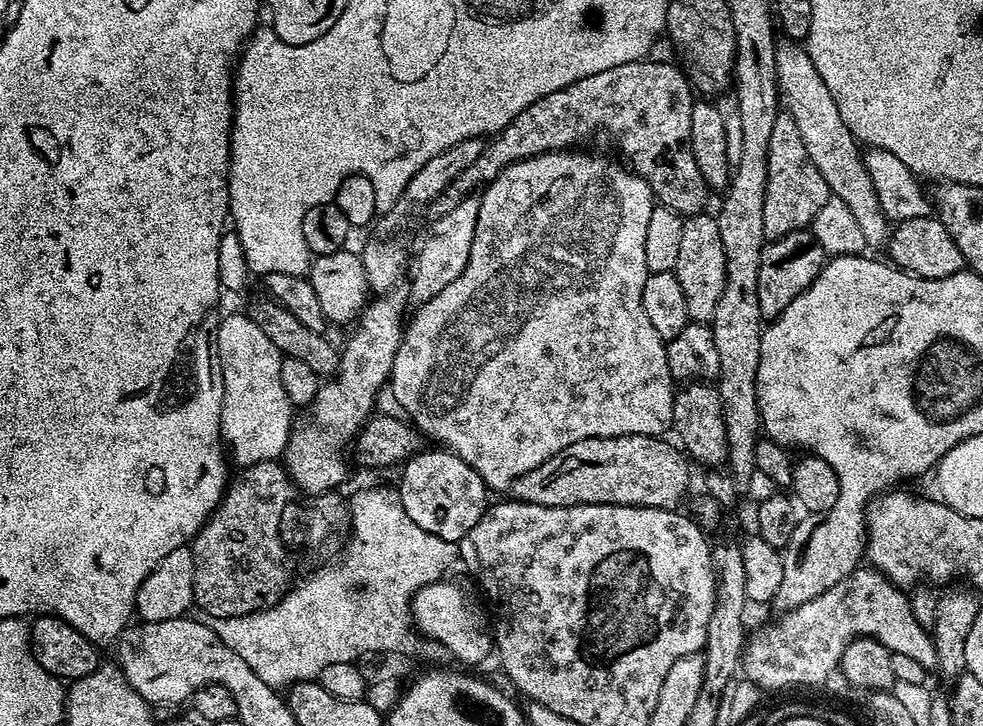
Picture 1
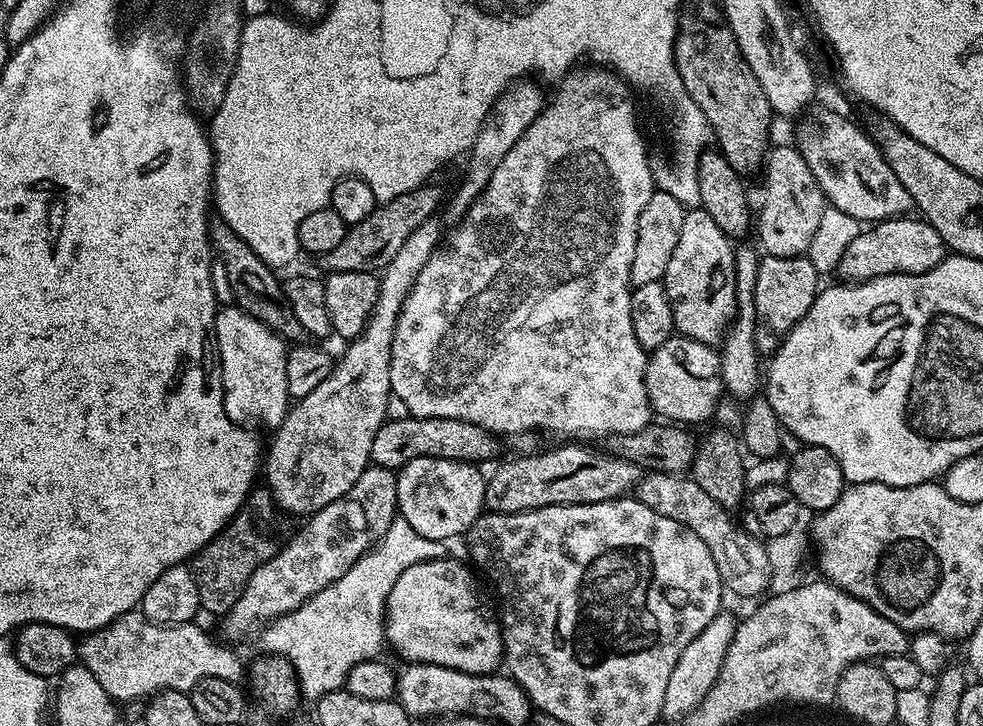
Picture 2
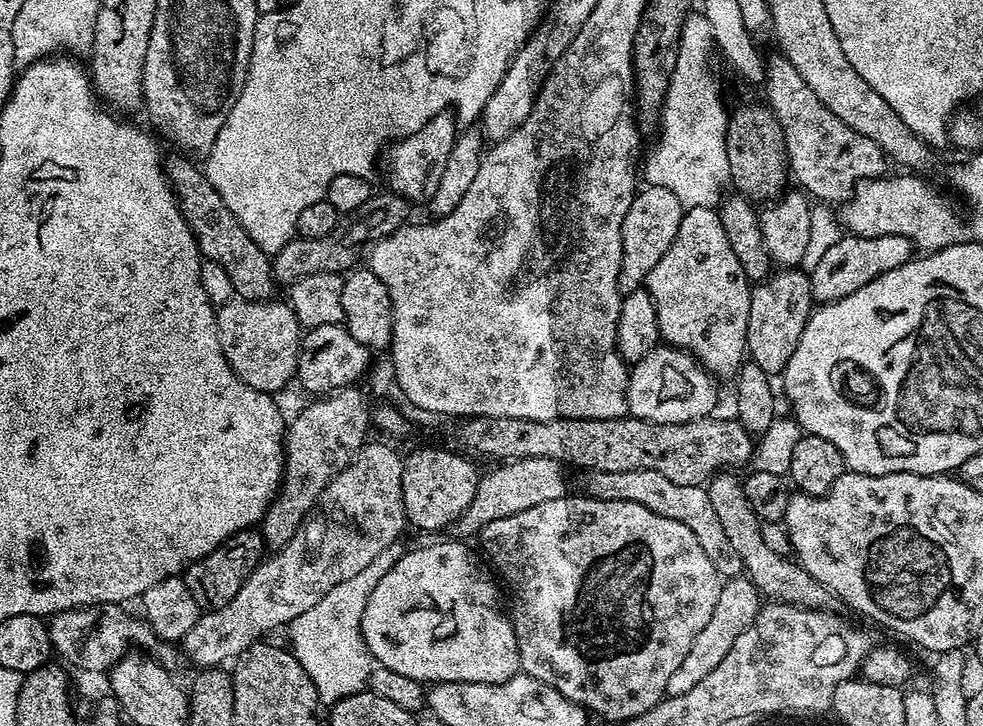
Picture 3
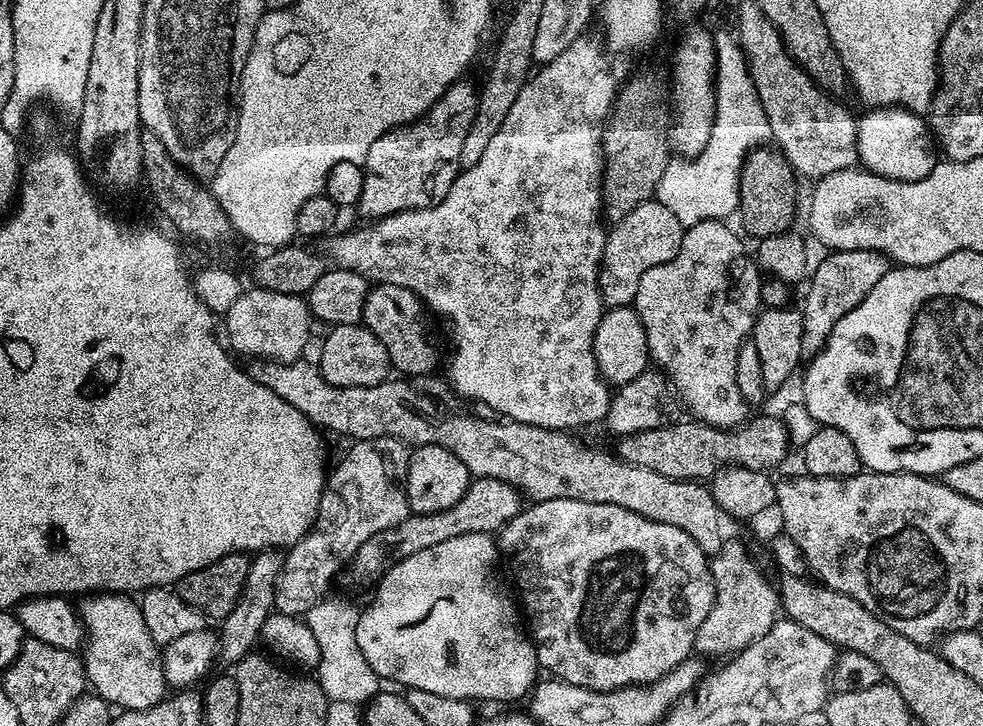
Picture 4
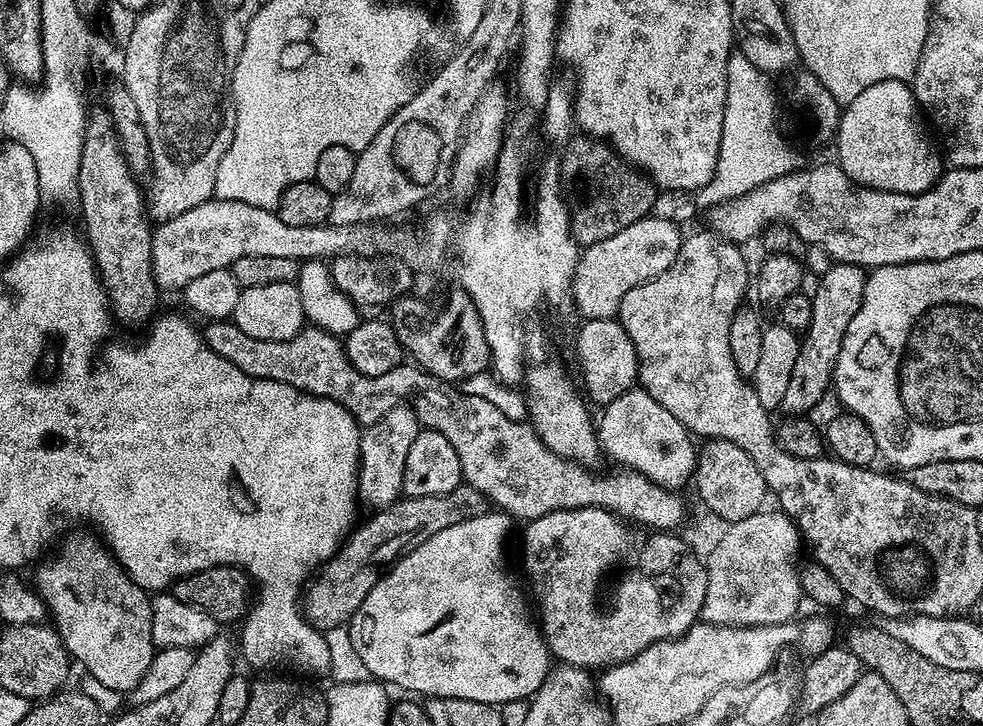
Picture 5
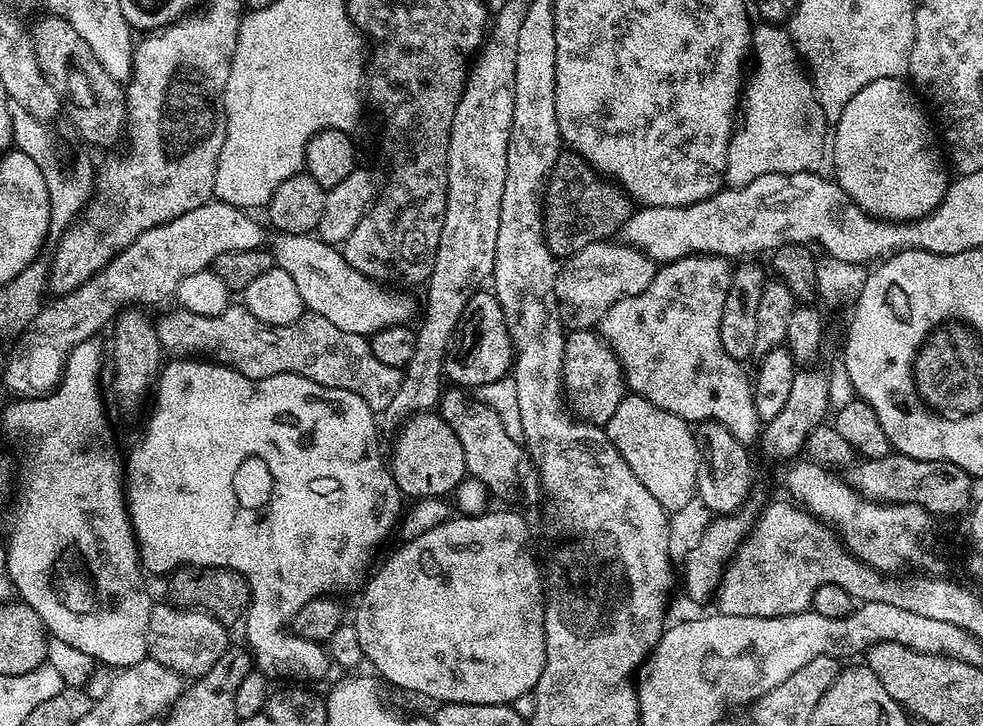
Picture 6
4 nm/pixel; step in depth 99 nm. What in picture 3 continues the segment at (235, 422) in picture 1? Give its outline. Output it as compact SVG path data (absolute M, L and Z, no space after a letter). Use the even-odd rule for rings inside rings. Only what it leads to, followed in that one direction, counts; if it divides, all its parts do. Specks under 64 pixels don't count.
M233 298L219 305L216 325L226 362L246 386L258 392L277 394L296 374L296 359L300 353L302 325L294 310L284 302L270 300L241 300Z

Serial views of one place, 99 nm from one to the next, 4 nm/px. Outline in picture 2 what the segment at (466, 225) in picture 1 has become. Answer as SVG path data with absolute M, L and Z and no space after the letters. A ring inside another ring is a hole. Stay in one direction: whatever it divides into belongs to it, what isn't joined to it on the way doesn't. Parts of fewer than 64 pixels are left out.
M525 78L507 88L499 98L496 99L496 105L492 107L492 113L484 119L484 125L480 128L478 138L472 144L472 151L467 153L466 161L468 165L464 168L464 181L457 188L456 193L451 193L450 199L446 204L446 212L448 208L449 225L455 226L463 220L465 214L470 210L472 203L483 194L486 186L490 182L490 178L494 178L494 170L498 170L498 166L502 163L502 158L506 158L506 154L510 154L510 150L514 150L514 142L518 142L518 138L522 138L522 134L526 134L528 127L534 122L534 118L538 118L541 112L544 111L546 103L546 95L536 84L531 84L531 79Z

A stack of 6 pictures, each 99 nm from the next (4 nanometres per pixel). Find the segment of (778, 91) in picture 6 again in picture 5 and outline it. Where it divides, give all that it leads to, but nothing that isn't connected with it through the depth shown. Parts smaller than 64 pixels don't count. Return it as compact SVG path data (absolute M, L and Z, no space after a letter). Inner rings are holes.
M739 50L733 51L728 60L726 106L722 118L718 162L710 180L694 196L694 200L701 204L701 209L707 210L715 204L724 204L774 178L782 178L797 171L797 149L785 139L778 127L776 96L772 93L772 84L768 80L771 79L757 70Z

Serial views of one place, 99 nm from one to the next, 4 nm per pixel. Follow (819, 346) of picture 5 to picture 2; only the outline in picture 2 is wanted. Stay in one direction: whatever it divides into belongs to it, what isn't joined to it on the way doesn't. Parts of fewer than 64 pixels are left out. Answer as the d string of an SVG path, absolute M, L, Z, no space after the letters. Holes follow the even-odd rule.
M893 218L882 220L865 227L846 246L846 254L842 254L842 262L838 262L836 272L844 282L872 280L875 276L893 276L894 274L922 274L934 270L949 255L950 249L945 244L942 234L934 230L927 220L915 218Z

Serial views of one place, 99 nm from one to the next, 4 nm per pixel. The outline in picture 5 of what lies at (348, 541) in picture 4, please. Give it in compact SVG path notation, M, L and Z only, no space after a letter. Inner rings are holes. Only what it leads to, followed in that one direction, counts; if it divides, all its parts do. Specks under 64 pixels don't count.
M401 406L390 410L378 418L378 422L367 425L360 437L360 468L357 476L357 493L359 499L379 510L388 507L401 497L404 487L404 474L407 455L411 443L422 431L422 420L408 409Z

